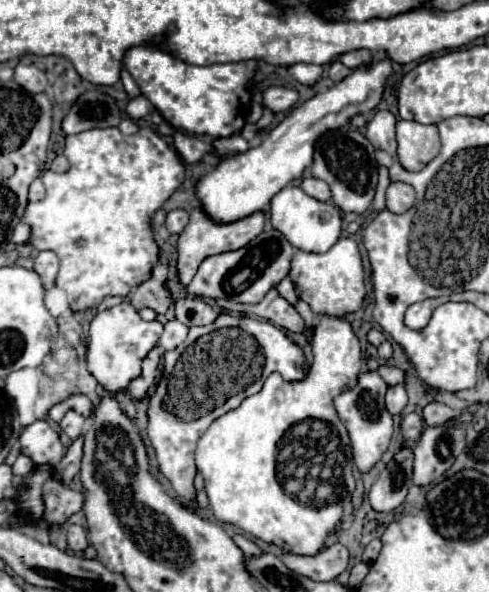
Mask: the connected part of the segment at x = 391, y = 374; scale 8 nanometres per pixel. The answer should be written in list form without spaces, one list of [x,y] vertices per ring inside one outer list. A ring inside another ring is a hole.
[[[381,366],[377,372],[379,372],[379,376],[381,376],[389,386],[403,384],[403,372],[401,372],[399,368],[393,368],[393,366]]]

